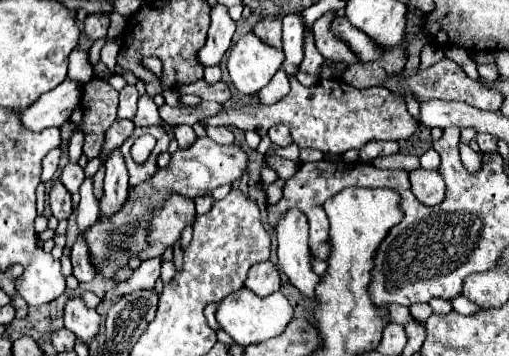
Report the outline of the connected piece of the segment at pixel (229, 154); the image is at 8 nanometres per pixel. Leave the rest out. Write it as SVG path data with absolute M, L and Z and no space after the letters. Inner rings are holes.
M210 137L198 139L186 151L178 149L172 155L170 167L158 169L158 173L150 181L142 183L138 189L134 189L134 193L128 195L126 209L122 209L118 217L112 217L110 221L102 221L100 217L96 225L92 225L84 233L86 243L90 243L90 255L98 269L98 275L104 279L112 279L116 265L128 263L128 257L136 259L138 251L146 247L146 221L150 221L150 213L154 213L154 209L162 205L162 197L166 197L166 193L178 193L194 199L198 195L210 193L218 185L240 179L246 167L248 167L248 155L238 145L218 145L218 143L212 143Z

